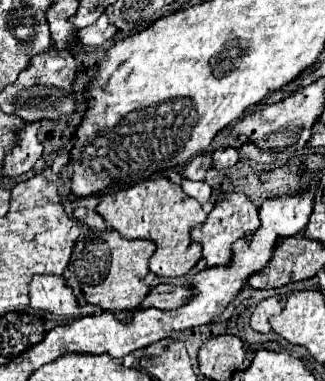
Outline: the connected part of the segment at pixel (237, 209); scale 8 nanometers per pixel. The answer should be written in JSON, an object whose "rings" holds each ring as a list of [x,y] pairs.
{"rings":[[[232,192],[224,202],[216,204],[214,210],[208,214],[208,220],[192,230],[192,240],[202,246],[202,256],[208,266],[228,266],[232,262],[232,244],[240,238],[246,238],[258,230],[258,210],[242,192]]]}

